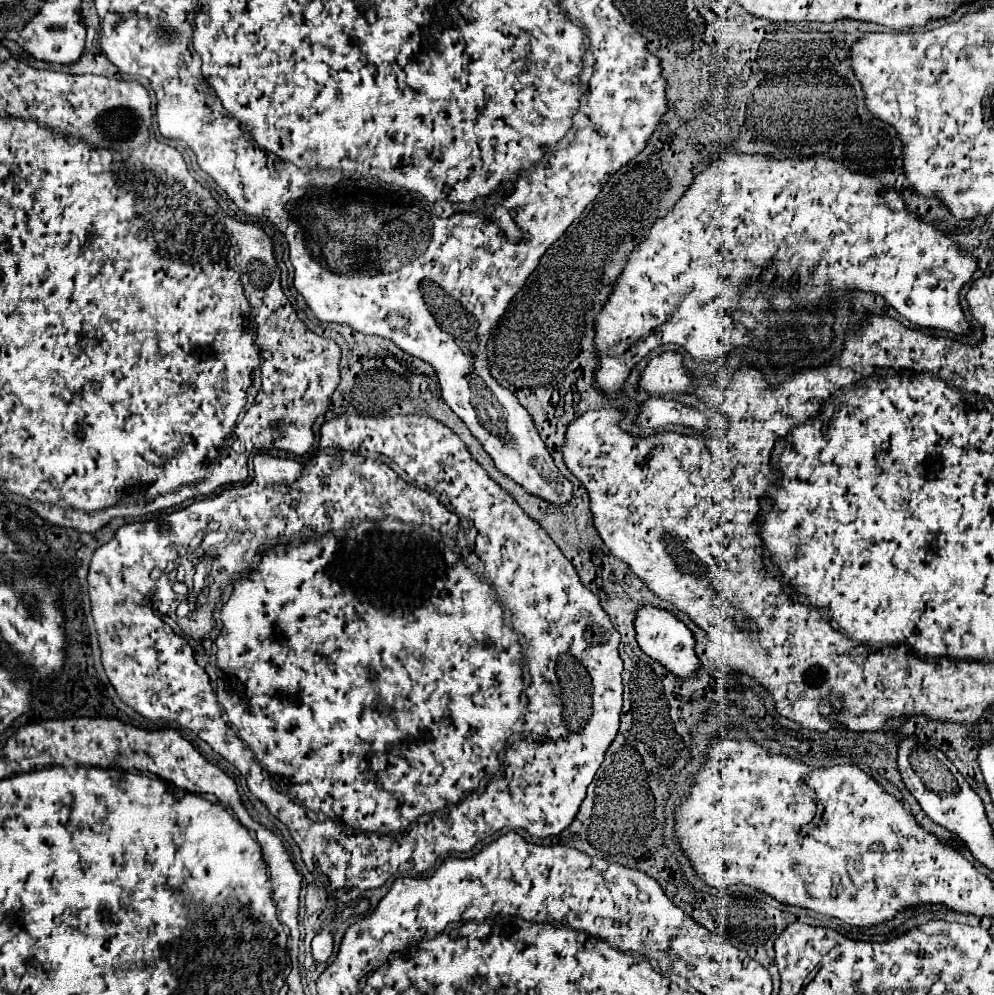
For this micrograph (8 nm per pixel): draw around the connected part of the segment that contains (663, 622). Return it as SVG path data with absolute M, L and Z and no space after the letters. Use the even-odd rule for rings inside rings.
M646 605L636 613L634 627L640 649L644 649L644 653L658 661L668 673L672 673L678 679L690 679L696 675L696 671L700 669L700 659L696 655L696 639L692 631L674 617L674 613Z

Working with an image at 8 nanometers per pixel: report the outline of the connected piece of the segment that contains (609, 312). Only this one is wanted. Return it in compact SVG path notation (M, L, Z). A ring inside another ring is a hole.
M724 153L724 155L722 155L722 157L720 157L720 159L718 159L718 161L714 161L714 163L712 163L712 165L710 165L710 167L708 167L708 169L706 169L706 171L704 171L704 173L700 173L700 175L698 175L698 177L696 177L696 181L692 181L692 185L690 185L690 189L688 189L688 191L686 191L686 193L684 193L684 197L682 197L682 199L680 199L680 201L678 201L678 203L676 203L676 207L674 207L674 209L672 209L672 213L668 213L668 215L666 215L666 217L664 217L664 219L660 219L660 221L658 221L658 223L656 223L656 225L652 225L652 229L650 229L650 235L648 235L648 237L646 237L646 239L644 239L644 241L642 241L642 243L640 243L640 247L638 247L638 249L636 249L636 253L632 253L632 255L630 255L630 261L628 261L628 265L626 265L626 267L624 267L624 271L622 271L622 275L620 275L620 279L618 279L618 281L616 281L616 285L614 285L614 291L612 291L612 297L610 297L610 299L608 299L608 303L606 303L606 305L604 305L604 307L602 307L602 311L600 311L600 317L596 317L596 345L598 345L598 353L600 353L600 369L598 369L598 375L596 375L596 381L598 381L598 385L600 385L600 387L602 387L602 389L604 389L604 391L606 391L606 393L608 393L608 395L610 395L610 397L616 397L616 395L618 395L618 393L620 393L620 389L622 389L622 385L624 385L624 379L626 379L626 377L628 377L628 373L630 373L630 369L632 369L632 367L634 367L634 365L636 365L636 361L640 361L640 359L642 359L642 357L646 357L646 355L648 355L648 353L650 353L650 351L652 351L652 349L656 349L656 347L660 347L660 345L664 345L664 343L678 343L678 345L680 345L680 347L684 347L684 349L686 349L686 351L688 351L688 353L692 353L692 357L696 357L696 361L714 361L714 359L718 359L718 357L724 357L724 355L726 355L726 353L728 353L728 351L732 351L732 349L736 349L736 347L738 347L738 345L750 345L750 343L758 343L758 341L760 341L760 339L758 339L758 335L756 335L756 333L754 333L754 331L748 331L748 327L746 327L746 325L744 325L744 323L740 323L740 321L736 321L736 323L734 323L734 313L736 313L736 311L738 311L738 309L740 309L740 307L742 307L742 309L750 309L750 311L752 311L752 313L754 313L754 317L756 317L756 321L758 321L758 323L762 323L762 325L766 325L766 327L770 327L770 329L776 329L776 327L778 327L778 325L792 325L792 327L800 327L800 325L804 325L804 323L818 323L818 317L814 317L814 315L808 315L808 313L806 313L806 311L802 311L802 309L800 309L800 307L798 307L798 303L802 303L802 305L804 305L804 307L816 307L816 305L818 305L818 303L820 303L820 301L822 301L822 299L824 299L824 297L828 297L828 295L830 295L830 293L832 293L832 291L844 291L844 289L862 289L862 291L870 291L870 293L880 293L880 295L882 295L882 297L884 297L884 299L886 299L886 301L888 301L888 303L890 303L890 305L892 305L892 307L894 307L894 309L896 309L896 311L898 311L898 313L900 313L900 315L904 315L904 317L906 317L906 319L908 319L908 321L912 321L912 323L914 323L914 325L920 325L920 327L934 327L934 329L946 329L946 331L954 331L954 333L966 333L966 331L968 331L968 329L970 329L970 323L968 323L968 321L966 321L966 319L964 319L964 313L962 313L962 309L960 309L960 303L958 303L958 293L960 293L960 289L962 289L962 285L964 285L964 283L966 283L966 281L968 281L968 279L970 279L970 277L972 277L972 273L974 273L974 271L976 271L976 257L972 257L972 255L968 255L968 253L964 253L964 251L958 251L958 249L956 249L956 245L954 245L954 243L952 243L952 241L950 241L950 239L948 239L948 237L946 237L946 235L942 235L942 233L940 233L940 231L936 231L936 227L932 227L932 225L926 225L926 223L922 223L922 221L920 221L920 219L918 219L918 217L916 217L916 215L912 215L912 213L908 213L908 209L906 209L906 207L904 207L904 201L902 201L902 199L900 199L900 195L898 195L898 193L896 193L896 191L894 191L894 189L884 189L884 185L880 185L880 183L878 183L878 181L872 181L872 177L864 177L864 175L856 175L856 173L852 173L852 171L850 171L850 169L846 169L846 167L844 167L844 165L840 165L840 163L836 163L836 161L832 161L832 159L828 159L828 157L824 157L824 155L820 155L820 157L810 157L810 159L786 159L786 161L778 161L778 159L768 159L768 157L762 157L762 155L736 155L736 153ZM774 285L784 285L784 289L794 289L794 299L796 299L796 301L798 301L798 303L796 303L796 301L794 301L794 299L792 299L792 297L790 297L790 293L788 293L788 291L776 291L776 288L774 288Z

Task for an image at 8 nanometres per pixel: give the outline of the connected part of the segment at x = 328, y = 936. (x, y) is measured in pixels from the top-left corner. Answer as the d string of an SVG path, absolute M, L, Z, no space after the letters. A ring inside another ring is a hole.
M322 931L312 939L312 955L316 961L328 961L334 951L334 937L330 931Z

